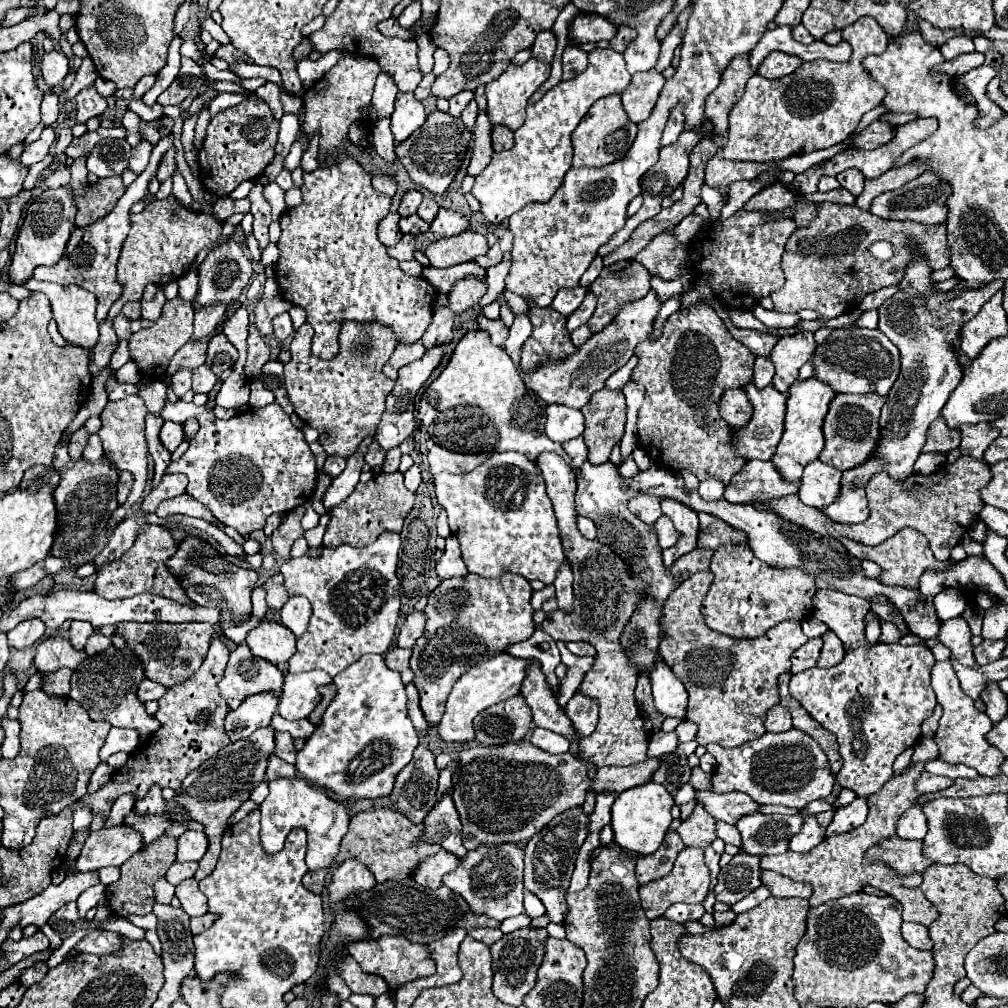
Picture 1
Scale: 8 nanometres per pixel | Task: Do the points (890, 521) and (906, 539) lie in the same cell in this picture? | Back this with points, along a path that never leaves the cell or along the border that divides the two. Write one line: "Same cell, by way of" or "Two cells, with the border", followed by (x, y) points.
Two cells, with the border (841, 540), (848, 538), (864, 545), (874, 546), (887, 541), (892, 535), (895, 535), (902, 529), (912, 528), (926, 537), (936, 559), (950, 559)

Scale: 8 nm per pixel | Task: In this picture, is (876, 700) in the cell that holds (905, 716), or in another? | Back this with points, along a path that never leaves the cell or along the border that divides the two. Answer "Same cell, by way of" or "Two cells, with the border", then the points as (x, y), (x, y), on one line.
Same cell, by way of (903, 714), (890, 717)

